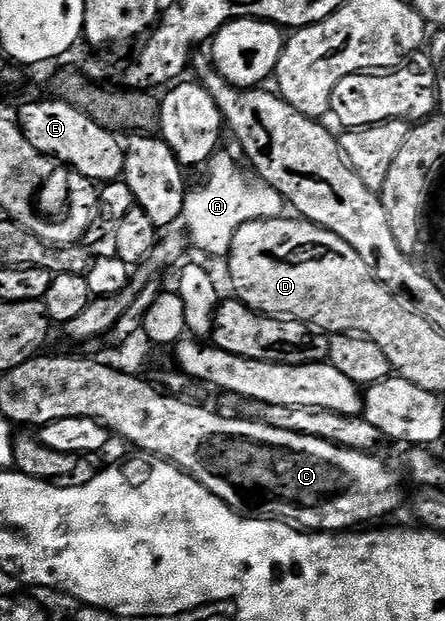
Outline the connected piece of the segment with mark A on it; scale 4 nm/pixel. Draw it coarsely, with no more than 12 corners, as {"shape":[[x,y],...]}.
{"shape":[[229,156],[185,197],[194,250],[226,257],[249,221],[284,218],[283,195]]}

